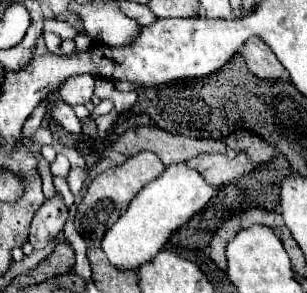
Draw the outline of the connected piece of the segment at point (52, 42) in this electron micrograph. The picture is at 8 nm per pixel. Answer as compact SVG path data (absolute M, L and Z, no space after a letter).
M45 32L43 34L43 40L45 40L45 46L51 54L59 54L59 56L65 56L65 52L61 52L61 38L53 32Z

